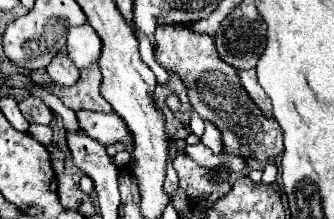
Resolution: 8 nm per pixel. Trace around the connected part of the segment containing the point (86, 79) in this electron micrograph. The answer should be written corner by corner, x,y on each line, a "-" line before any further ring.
90,65
86,69
80,69
80,79
72,87
60,87
52,81
38,81
36,85
54,93
56,97
60,97
68,109
114,113
110,103
106,99
102,99
100,91
98,91
100,83
102,83
102,73
100,73
98,65

